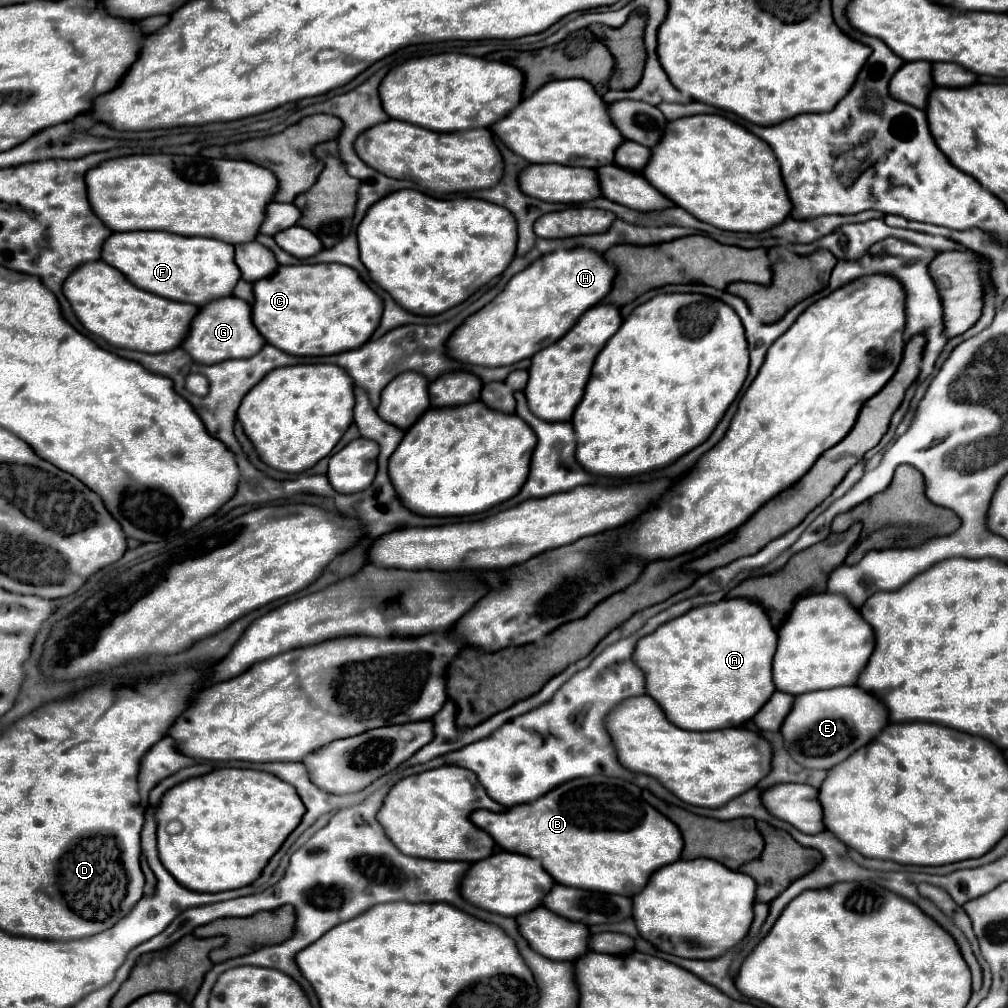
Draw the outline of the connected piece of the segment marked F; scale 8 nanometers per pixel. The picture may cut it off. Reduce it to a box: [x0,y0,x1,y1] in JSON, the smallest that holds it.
[102,232,240,304]

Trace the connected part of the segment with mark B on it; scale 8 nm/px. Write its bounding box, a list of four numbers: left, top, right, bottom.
[470,778,684,898]

